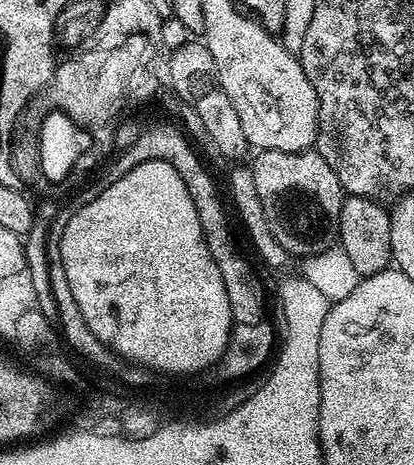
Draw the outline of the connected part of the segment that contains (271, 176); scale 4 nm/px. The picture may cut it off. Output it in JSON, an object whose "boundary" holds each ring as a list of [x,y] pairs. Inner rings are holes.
{"boundary":[[[308,149],[305,151],[259,151],[255,163],[250,164],[253,173],[253,182],[257,184],[257,197],[261,197],[261,209],[267,218],[269,229],[273,237],[285,250],[288,256],[311,256],[324,245],[326,235],[338,236],[341,205],[345,192],[341,181],[337,181],[337,173],[329,169],[329,161],[321,157],[318,151]]]}

